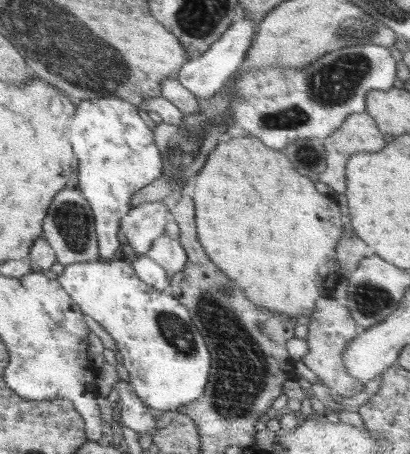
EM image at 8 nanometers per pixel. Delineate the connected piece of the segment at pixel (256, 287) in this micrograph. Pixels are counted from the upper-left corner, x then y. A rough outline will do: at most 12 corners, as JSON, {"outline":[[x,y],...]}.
{"outline":[[255,136],[190,193],[253,304],[309,316],[340,272],[339,206]]}

